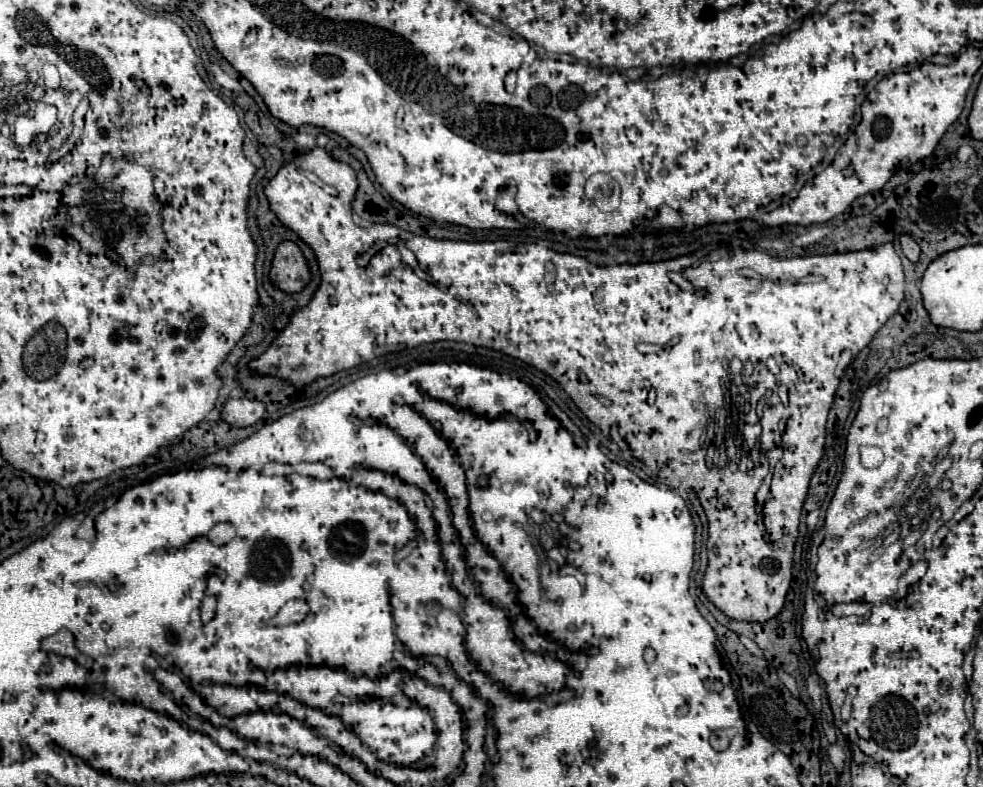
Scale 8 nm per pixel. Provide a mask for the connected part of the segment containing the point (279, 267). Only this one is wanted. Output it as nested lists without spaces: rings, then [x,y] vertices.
[[[289,240],[281,242],[275,250],[269,270],[271,284],[283,292],[299,292],[309,282],[309,278],[307,262],[297,244]]]

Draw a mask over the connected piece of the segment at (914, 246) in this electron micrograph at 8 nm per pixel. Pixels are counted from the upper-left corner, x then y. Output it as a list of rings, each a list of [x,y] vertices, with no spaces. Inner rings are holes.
[[[901,236],[901,248],[903,248],[903,254],[905,254],[913,264],[919,262],[919,258],[921,258],[921,248],[919,248],[919,244],[917,244],[913,238]]]

